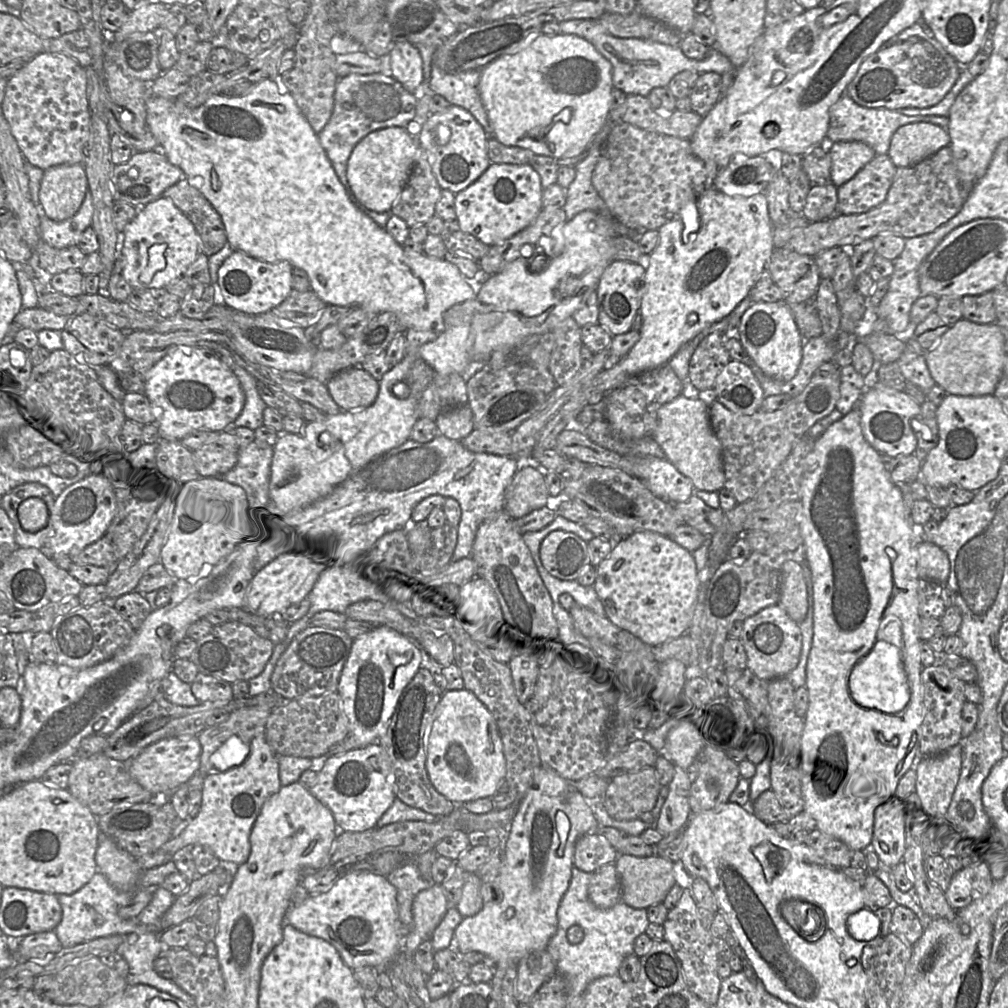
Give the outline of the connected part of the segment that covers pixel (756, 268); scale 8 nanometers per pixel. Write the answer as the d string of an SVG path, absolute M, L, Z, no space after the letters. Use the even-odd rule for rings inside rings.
M712 187L698 197L695 205L693 204L694 209L698 210L699 230L689 235L688 243L683 242L685 227L683 216L673 218L658 229L659 240L649 255L649 265L644 277L639 309L642 326L639 330L638 342L617 364L598 374L550 417L533 448L534 465L538 466L538 459L546 449L556 449L556 438L564 429L581 432L587 428L576 421L576 416L583 406L587 405L587 399L593 392L609 392L637 375L666 364L684 343L693 339L706 327L727 317L744 298L750 295L761 273L767 269L774 250L774 225L769 217L767 198L764 193L757 193L750 197L730 196Z

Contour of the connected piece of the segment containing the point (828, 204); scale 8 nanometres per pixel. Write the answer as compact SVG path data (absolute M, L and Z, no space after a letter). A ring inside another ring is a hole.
M833 183L812 184L801 215L808 222L827 219L837 212L837 187Z

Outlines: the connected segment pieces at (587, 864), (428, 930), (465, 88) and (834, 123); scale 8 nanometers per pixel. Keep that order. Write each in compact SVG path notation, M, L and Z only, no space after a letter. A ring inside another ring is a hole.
M590 832L577 840L574 848L573 864L584 872L593 873L603 865L615 864L618 855L618 851L606 838Z
M433 884L416 895L412 904L414 927L405 945L405 950L409 951L407 955L413 955L421 943L427 940L432 942L432 935L449 906L444 889L440 884Z
M432 64L429 87L434 94L446 98L450 105L459 106L470 112L487 135L492 136L488 115L478 90L480 70L448 74Z
M844 93L829 109L826 143L860 141L869 145L877 155L887 155L894 133L904 125L917 122L931 123L945 130L949 126L948 116L908 116L887 108L867 108L858 105L848 94Z

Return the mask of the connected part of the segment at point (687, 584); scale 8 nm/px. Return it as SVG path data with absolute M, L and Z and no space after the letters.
M638 531L614 541L609 555L596 567L593 584L606 617L650 646L687 633L699 586L692 552L652 531Z

